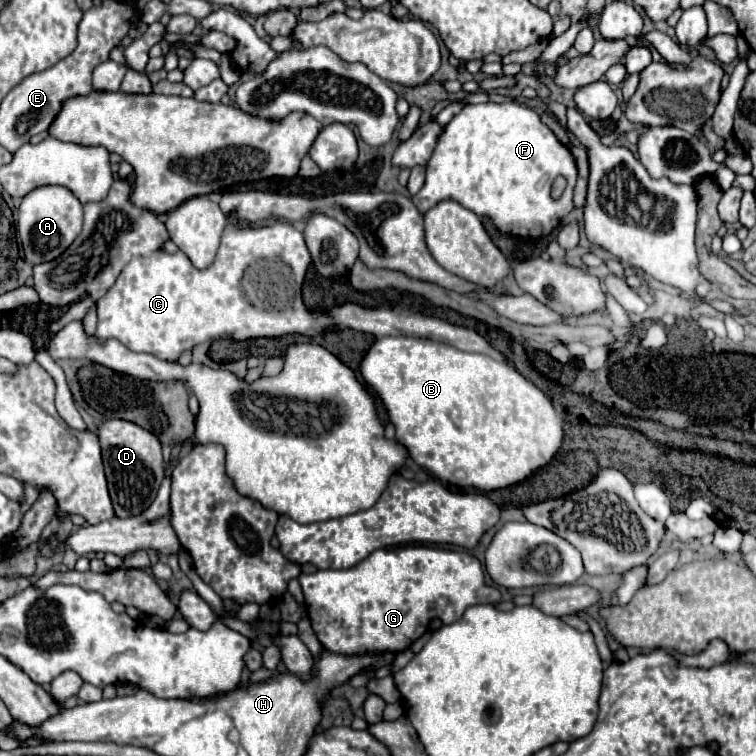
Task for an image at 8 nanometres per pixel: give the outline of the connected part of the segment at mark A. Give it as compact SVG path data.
M41 186L31 190L21 206L17 232L21 236L25 260L29 264L41 264L57 258L77 238L83 226L83 205L63 186Z

